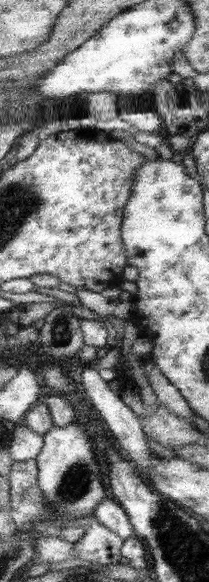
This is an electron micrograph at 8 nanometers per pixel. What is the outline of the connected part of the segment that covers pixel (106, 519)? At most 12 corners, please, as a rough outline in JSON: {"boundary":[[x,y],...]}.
{"boundary":[[106,497],[94,510],[99,522],[124,540],[135,534],[126,509]]}

